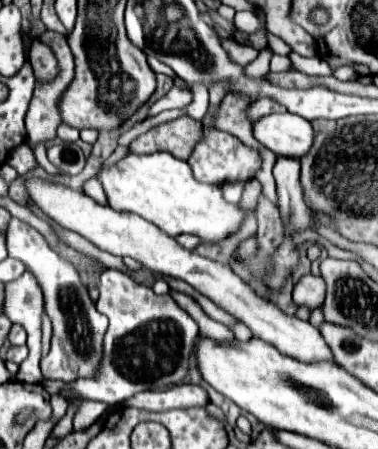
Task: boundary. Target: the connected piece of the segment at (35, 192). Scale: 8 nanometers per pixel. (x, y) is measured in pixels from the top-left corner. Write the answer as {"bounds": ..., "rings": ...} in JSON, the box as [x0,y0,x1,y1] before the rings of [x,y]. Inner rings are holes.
{"bounds":[26,179,332,361],"rings":[[[28,179],[26,183],[30,199],[56,223],[62,227],[80,233],[88,241],[92,241],[96,247],[116,255],[116,257],[132,257],[134,261],[142,263],[142,267],[170,275],[176,279],[186,281],[196,291],[200,291],[204,297],[214,301],[218,307],[222,307],[226,313],[236,317],[240,323],[244,323],[254,337],[278,347],[282,353],[300,359],[300,361],[332,361],[330,349],[326,349],[326,341],[322,341],[322,335],[318,329],[314,329],[308,321],[302,321],[294,315],[286,315],[276,303],[264,299],[258,295],[248,283],[244,283],[238,275],[230,271],[228,265],[222,265],[220,261],[206,259],[194,251],[184,249],[178,245],[176,239],[166,235],[162,229],[152,225],[150,221],[138,217],[136,213],[128,211],[116,211],[110,205],[100,205],[92,197],[74,191],[66,185],[44,181],[44,179]]]}

